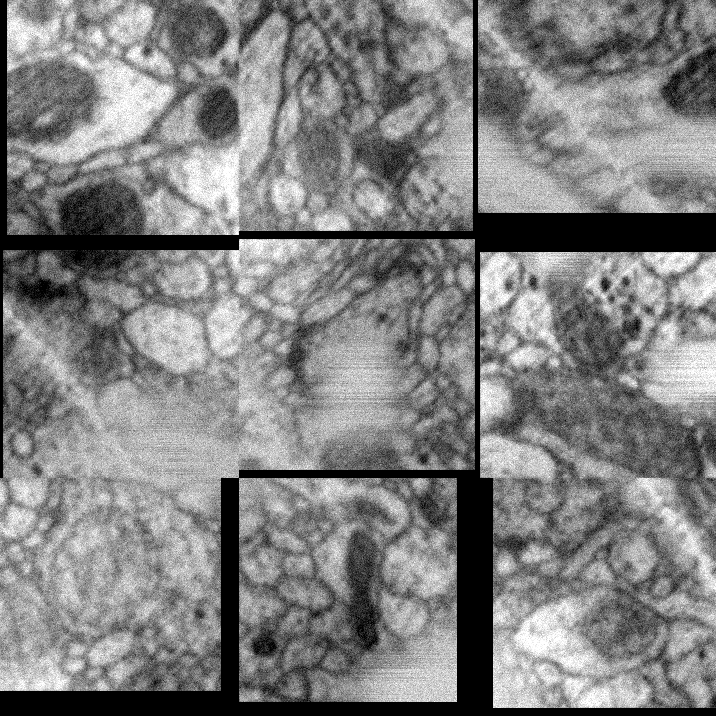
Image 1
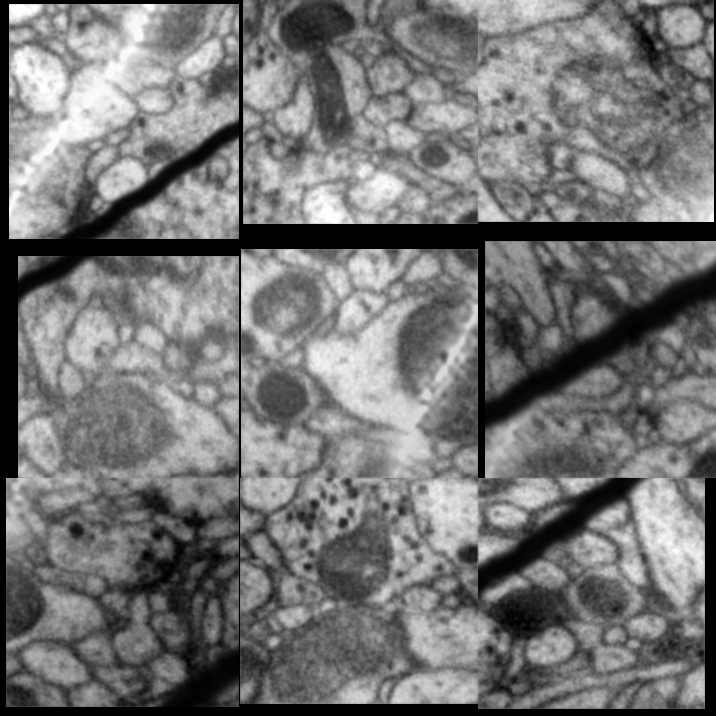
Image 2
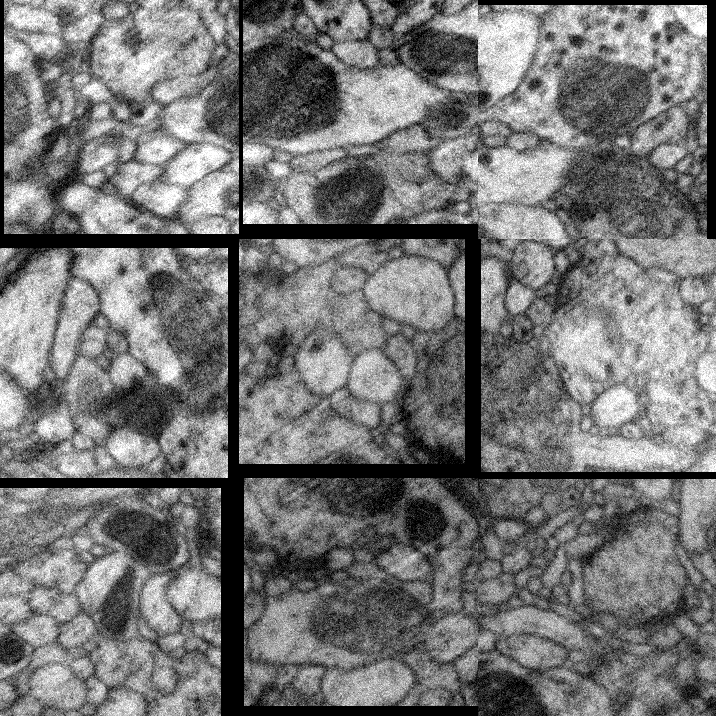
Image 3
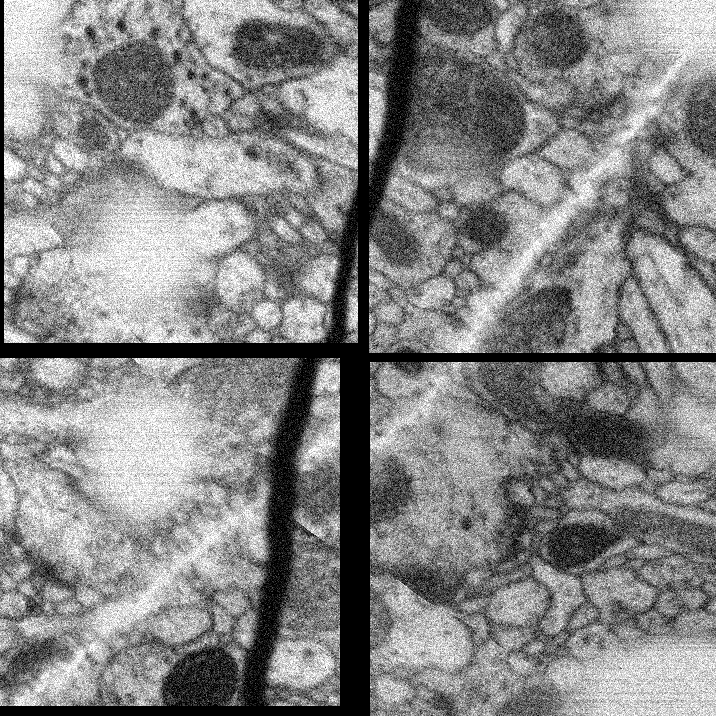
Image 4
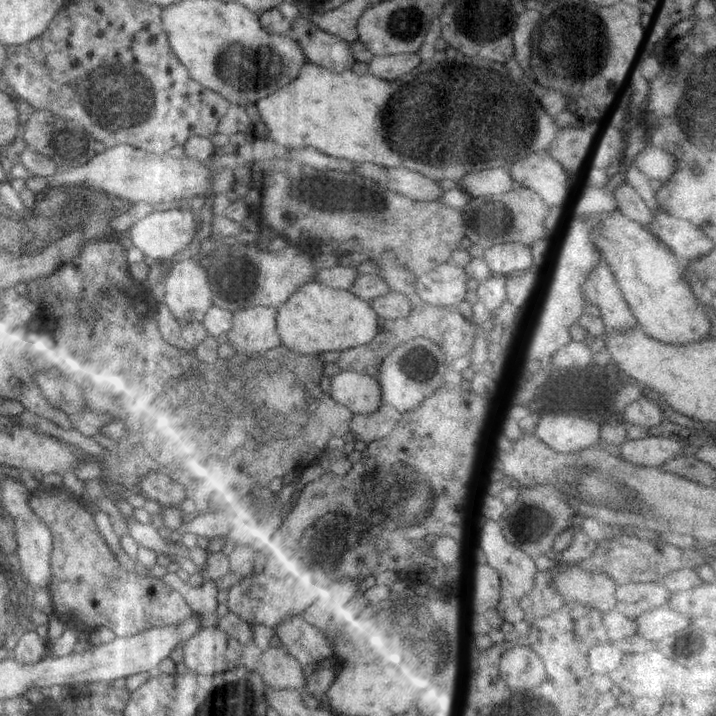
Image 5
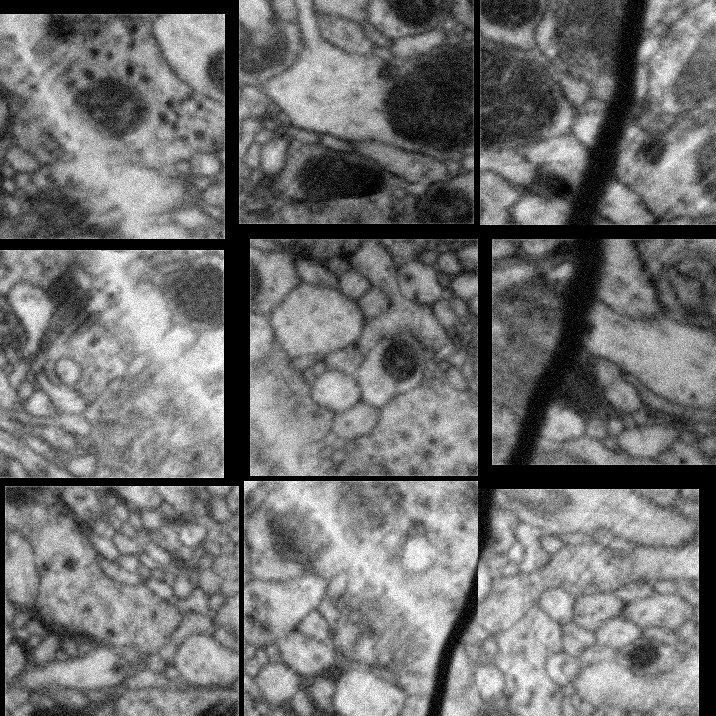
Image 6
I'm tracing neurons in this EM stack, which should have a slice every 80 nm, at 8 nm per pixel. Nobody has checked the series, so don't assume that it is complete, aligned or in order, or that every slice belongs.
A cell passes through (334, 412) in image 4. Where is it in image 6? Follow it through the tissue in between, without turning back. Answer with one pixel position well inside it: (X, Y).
(350, 424)

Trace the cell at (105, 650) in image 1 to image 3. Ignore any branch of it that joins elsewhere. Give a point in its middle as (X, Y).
(619, 405)

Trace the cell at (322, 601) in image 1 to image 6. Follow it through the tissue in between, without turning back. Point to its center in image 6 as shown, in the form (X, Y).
(587, 612)

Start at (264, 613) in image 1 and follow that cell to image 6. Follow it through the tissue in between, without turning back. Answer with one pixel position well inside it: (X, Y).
(668, 611)

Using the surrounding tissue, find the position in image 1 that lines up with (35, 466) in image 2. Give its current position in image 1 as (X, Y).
(684, 661)

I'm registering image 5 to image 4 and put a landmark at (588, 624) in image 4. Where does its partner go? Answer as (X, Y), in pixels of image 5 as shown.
(546, 619)

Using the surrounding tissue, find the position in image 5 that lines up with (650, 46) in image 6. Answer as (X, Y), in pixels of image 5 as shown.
(646, 67)

